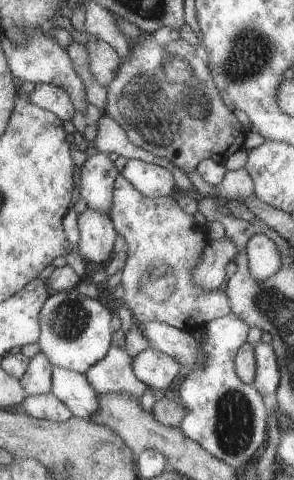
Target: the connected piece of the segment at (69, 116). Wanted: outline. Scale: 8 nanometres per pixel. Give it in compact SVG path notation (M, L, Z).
M37 83L33 90L31 101L38 106L53 112L62 121L72 120L76 115L72 98L65 89L48 83Z

